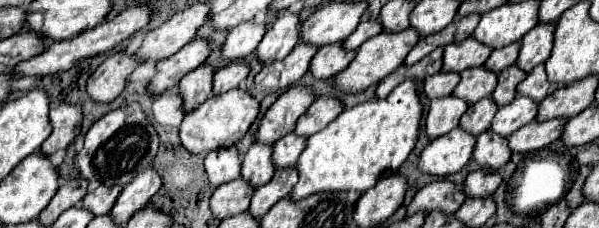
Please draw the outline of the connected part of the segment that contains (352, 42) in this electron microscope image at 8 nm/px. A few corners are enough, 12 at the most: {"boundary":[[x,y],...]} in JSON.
{"boundary":[[364,19],[342,47],[356,51],[382,33],[380,21]]}

